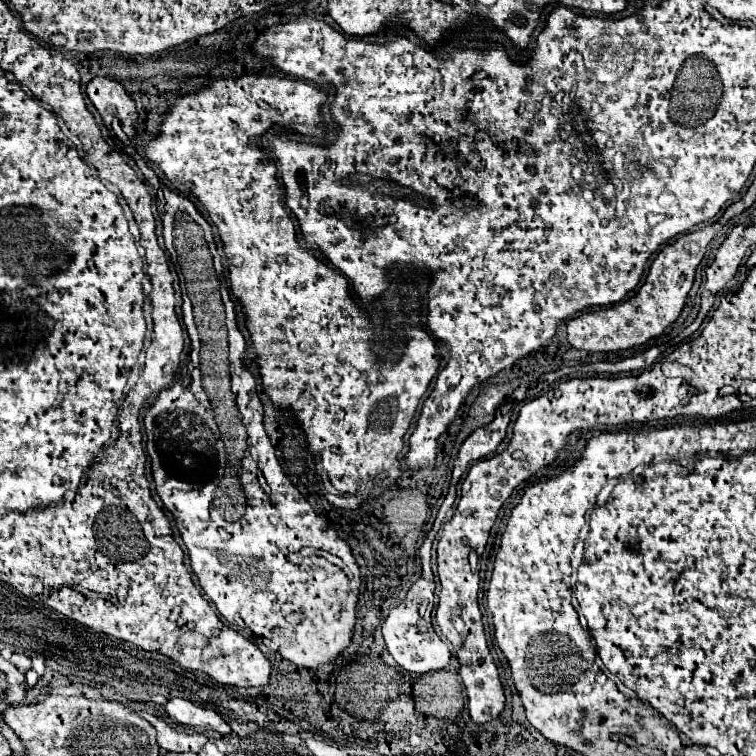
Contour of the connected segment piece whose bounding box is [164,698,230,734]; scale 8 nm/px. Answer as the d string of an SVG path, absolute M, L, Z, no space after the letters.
M170 698L164 704L164 710L168 712L170 718L178 720L180 724L200 726L200 728L206 728L206 730L216 730L220 734L230 734L230 726L214 710L208 710L208 708L202 708L198 704L192 704L190 700Z

